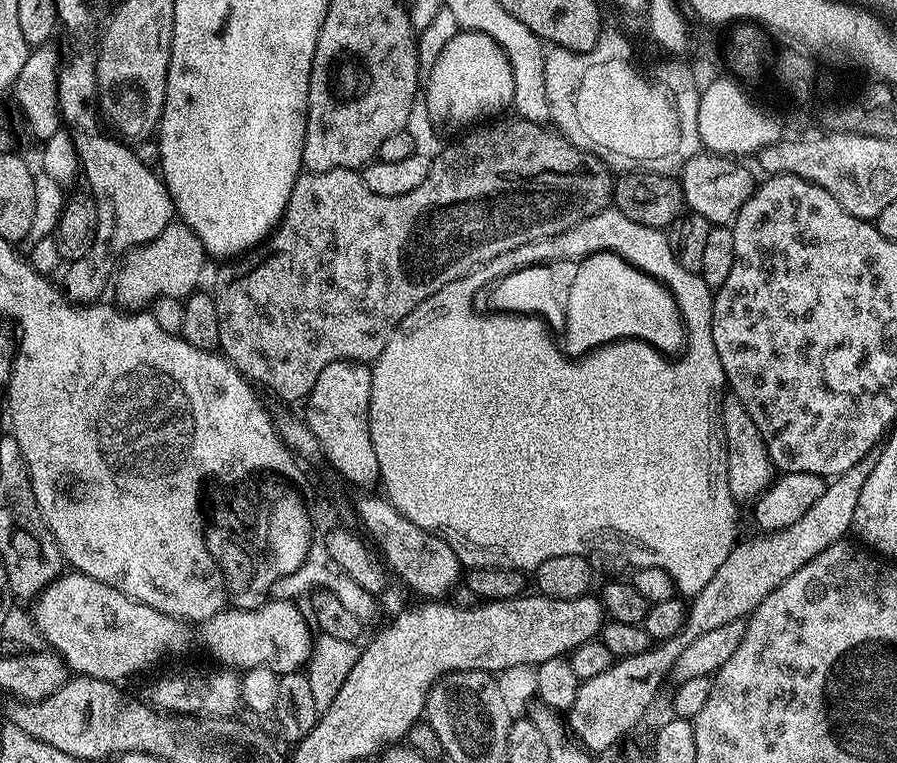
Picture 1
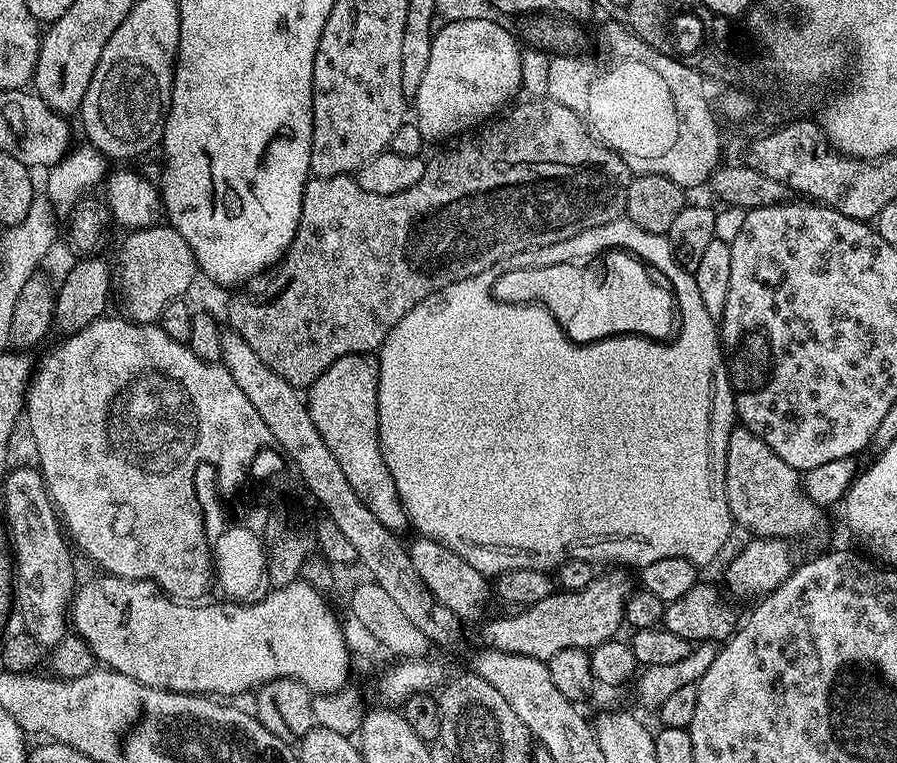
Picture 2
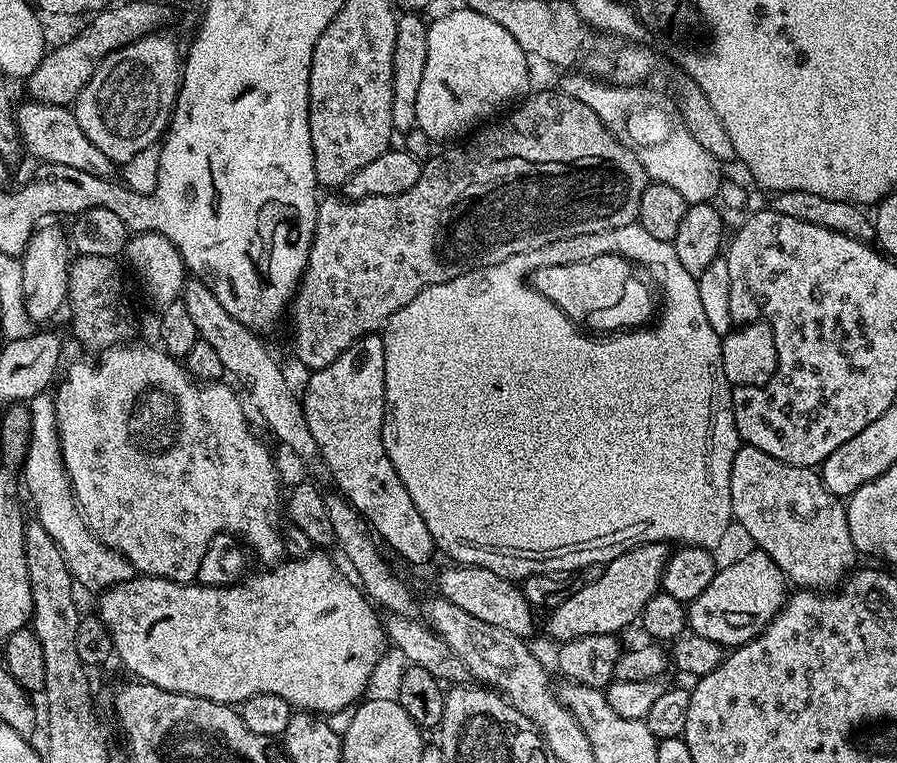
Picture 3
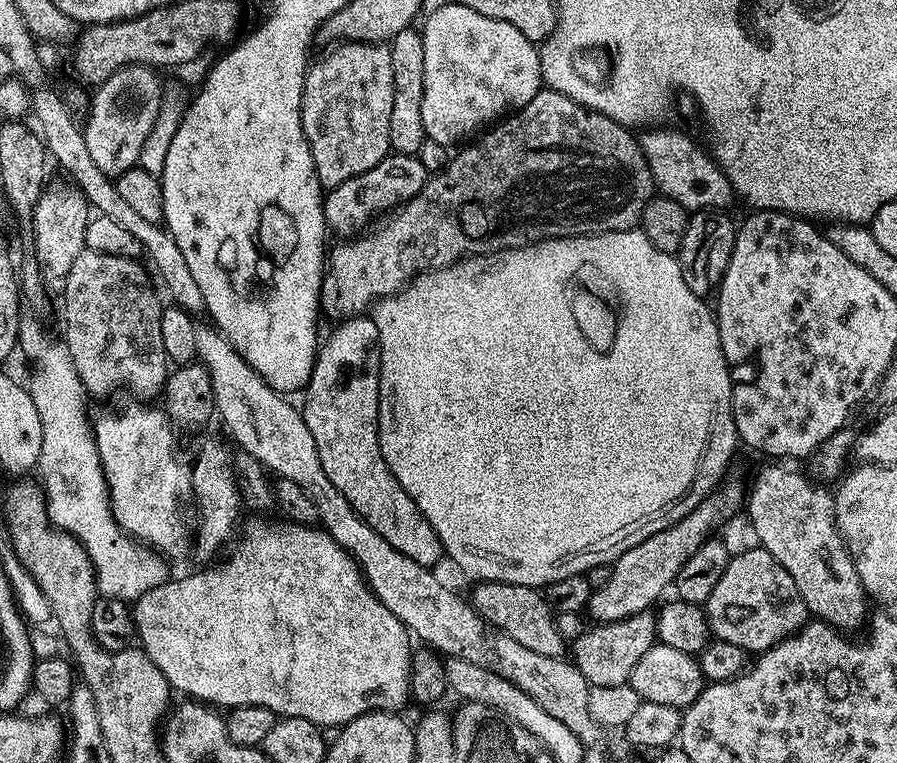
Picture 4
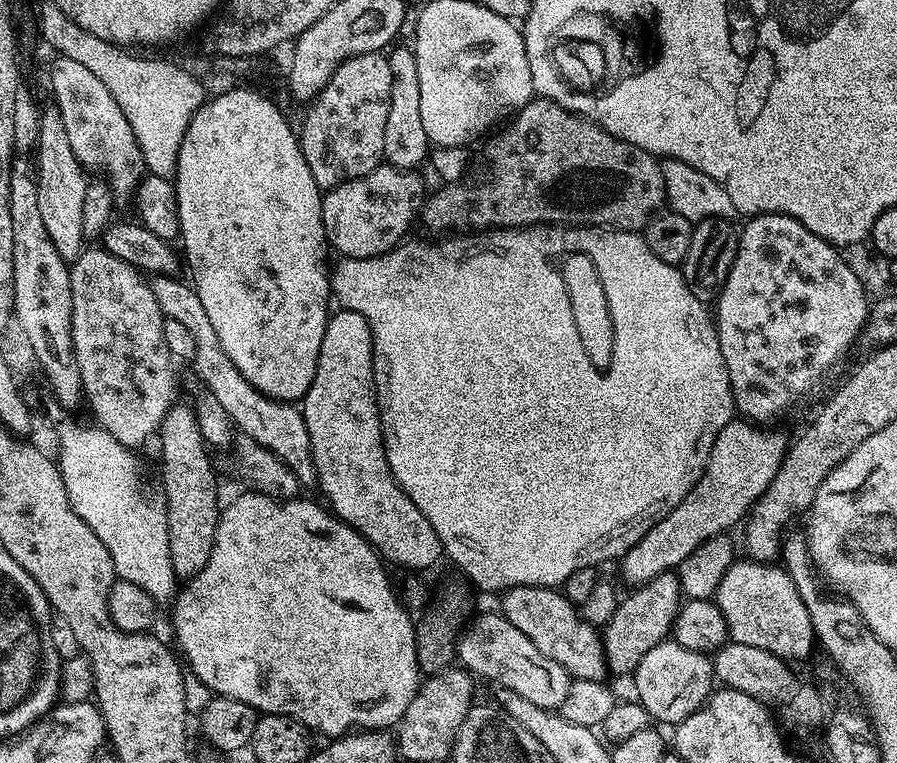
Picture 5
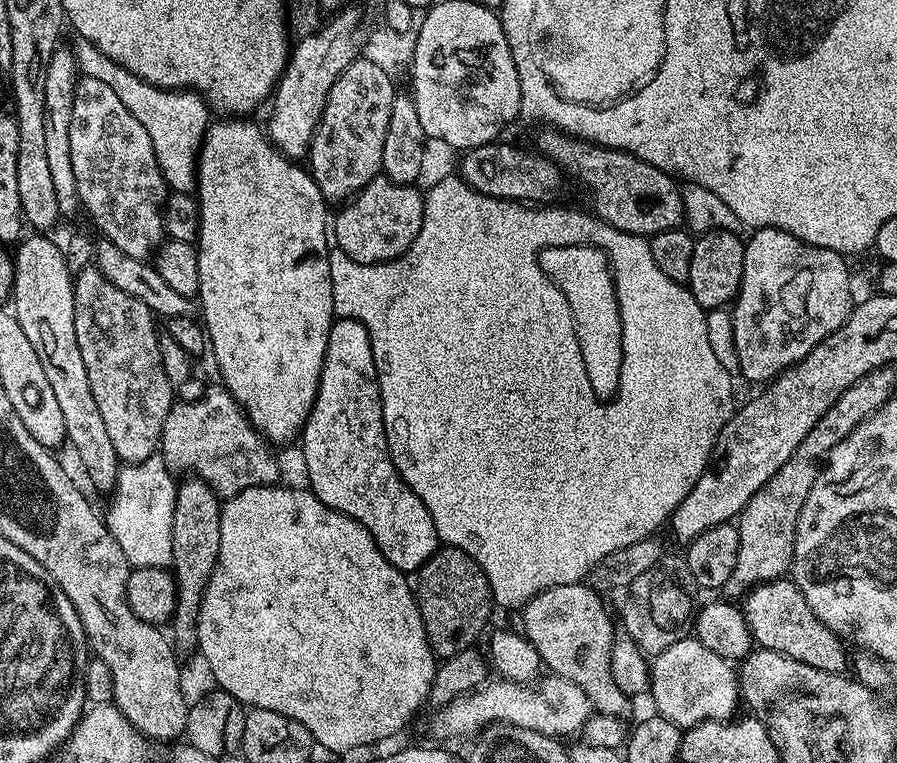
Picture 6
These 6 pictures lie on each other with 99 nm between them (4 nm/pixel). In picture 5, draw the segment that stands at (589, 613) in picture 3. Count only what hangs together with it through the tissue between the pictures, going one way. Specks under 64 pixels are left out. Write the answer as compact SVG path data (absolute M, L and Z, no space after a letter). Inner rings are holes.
M734 418L726 426L722 426L722 430L714 438L714 446L708 455L702 478L698 478L690 494L686 494L686 498L682 498L682 502L674 506L670 514L666 514L654 527L646 530L643 538L630 551L624 553L619 561L620 576L628 586L639 586L658 578L658 574L679 569L680 563L690 558L690 554L694 554L694 550L698 550L702 542L727 533L730 530L727 528L734 527L739 520L741 523L747 517L752 505L760 499L760 495L770 486L770 482L774 482L774 474L778 474L790 447L789 437L784 437L780 432L771 432L768 428L771 427L761 426L743 418Z

